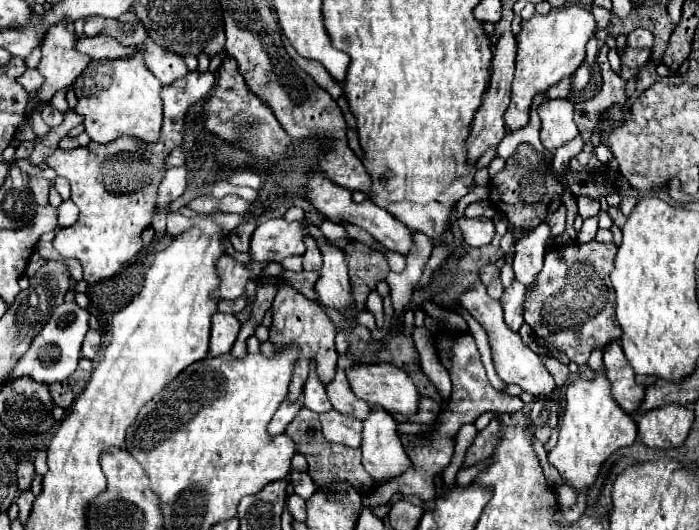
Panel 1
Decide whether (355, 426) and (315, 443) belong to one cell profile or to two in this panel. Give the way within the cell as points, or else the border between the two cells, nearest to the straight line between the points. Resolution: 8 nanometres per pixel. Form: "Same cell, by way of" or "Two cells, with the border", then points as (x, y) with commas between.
Two cells, with the border (319, 415), (319, 420), (322, 426), (324, 437), (329, 442), (339, 443), (351, 448), (360, 449)

